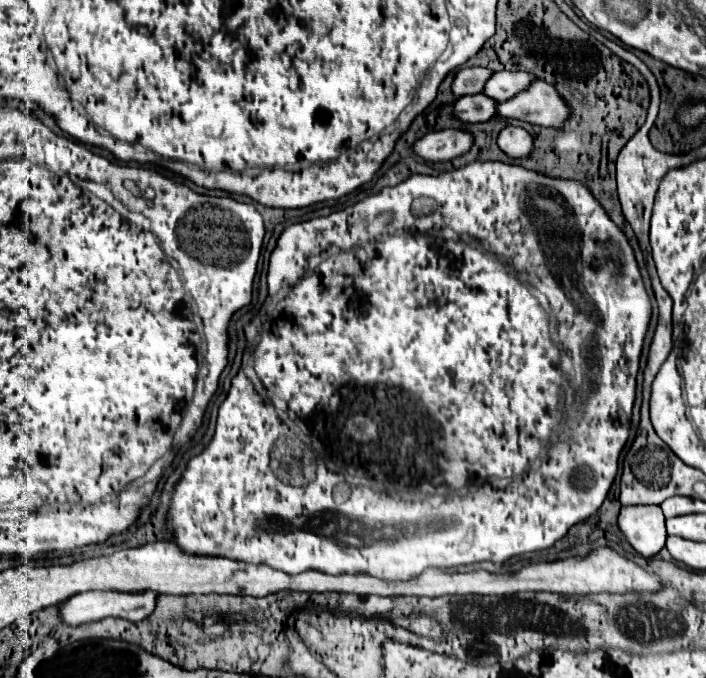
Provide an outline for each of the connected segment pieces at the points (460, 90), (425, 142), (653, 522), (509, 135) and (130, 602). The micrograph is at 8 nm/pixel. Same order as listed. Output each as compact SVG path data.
M464 68L456 74L452 92L458 98L466 96L466 94L478 94L484 90L488 76L492 76L492 70L488 70L488 68Z
M438 130L426 134L422 140L414 144L414 152L430 162L442 162L442 160L454 160L462 154L466 154L474 144L474 134L468 130Z
M624 506L618 526L632 548L644 558L656 556L666 544L666 526L660 506Z
M506 126L498 136L498 146L510 158L528 158L532 154L532 136L524 128Z
M82 592L66 600L60 608L60 616L70 626L80 626L86 622L96 622L106 616L124 618L130 622L138 622L148 618L156 608L156 592L136 592L136 596L128 596L128 592Z

